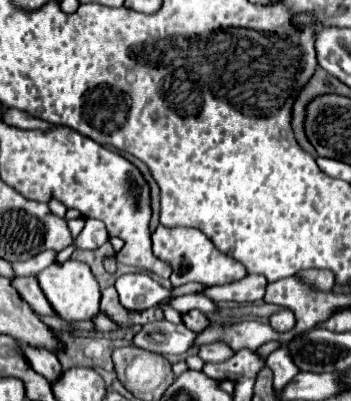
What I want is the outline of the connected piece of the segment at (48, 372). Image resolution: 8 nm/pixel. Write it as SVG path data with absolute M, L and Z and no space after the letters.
M20 344L24 356L28 358L28 362L32 364L32 368L42 374L50 384L58 382L62 376L62 366L58 362L58 358L48 352L48 350L38 350L38 348L28 348L28 344Z

